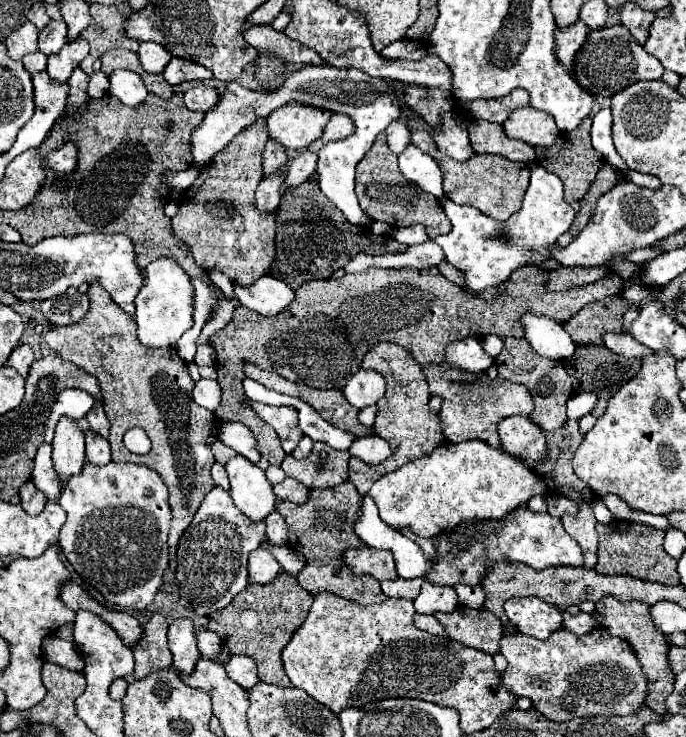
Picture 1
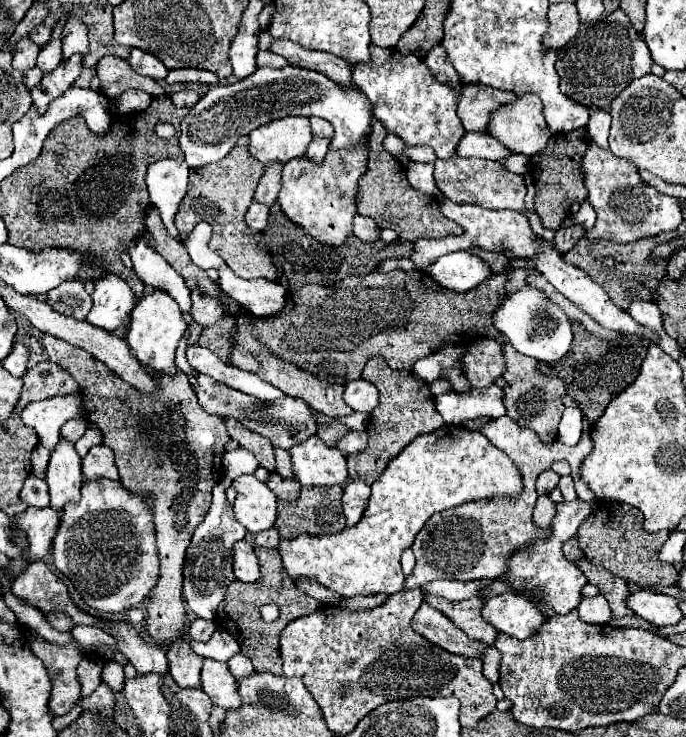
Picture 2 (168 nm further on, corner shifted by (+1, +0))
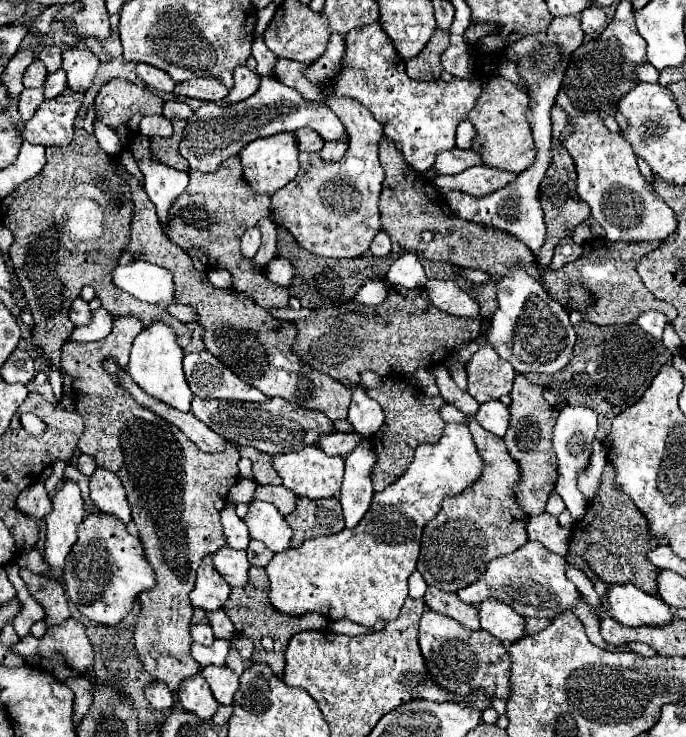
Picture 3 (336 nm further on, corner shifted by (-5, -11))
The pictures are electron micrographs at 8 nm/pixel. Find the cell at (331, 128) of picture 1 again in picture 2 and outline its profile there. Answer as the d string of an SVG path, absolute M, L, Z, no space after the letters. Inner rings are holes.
M311 117L311 129L313 129L313 135L315 137L327 137L331 139L333 137L333 129L331 129L331 123L329 121L323 121L319 117Z

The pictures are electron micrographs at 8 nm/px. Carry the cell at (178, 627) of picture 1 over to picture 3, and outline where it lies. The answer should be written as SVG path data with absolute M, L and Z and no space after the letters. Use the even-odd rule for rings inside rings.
M197 674L195 678L189 678L181 684L181 688L177 692L177 700L185 710L197 714L203 720L211 720L219 706L209 690L209 684L205 680L201 680L201 674Z

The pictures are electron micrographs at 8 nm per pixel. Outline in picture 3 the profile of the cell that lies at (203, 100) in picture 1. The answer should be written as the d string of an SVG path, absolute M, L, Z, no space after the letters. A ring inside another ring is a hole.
M167 100L167 102L163 104L163 116L169 118L169 120L173 120L173 118L183 118L183 120L187 120L191 114L193 114L193 110L191 110L185 102Z

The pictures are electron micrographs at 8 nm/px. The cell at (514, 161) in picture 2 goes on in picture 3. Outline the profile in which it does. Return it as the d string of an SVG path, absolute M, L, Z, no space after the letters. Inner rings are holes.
M471 166L453 176L437 176L433 182L441 194L447 194L449 190L459 190L459 192L481 198L481 196L487 196L487 194L503 188L505 184L513 182L515 178L517 178L517 174L511 174L505 170L487 168L487 166Z

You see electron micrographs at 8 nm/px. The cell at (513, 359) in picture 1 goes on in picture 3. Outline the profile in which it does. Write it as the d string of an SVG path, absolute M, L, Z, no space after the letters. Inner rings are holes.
M523 374L515 376L515 384L509 396L513 400L509 406L511 424L503 440L509 450L509 456L513 456L513 460L519 464L521 472L517 484L513 486L513 494L527 516L537 516L545 512L545 504L557 482L557 460L551 446L551 432L555 426L557 408L545 402L543 386L531 384Z

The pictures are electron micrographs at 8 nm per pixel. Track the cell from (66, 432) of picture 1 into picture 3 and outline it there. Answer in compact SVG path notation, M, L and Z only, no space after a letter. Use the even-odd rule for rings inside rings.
M71 480L63 482L63 486L53 496L53 512L47 514L45 526L47 526L47 540L45 540L45 552L43 560L49 564L49 574L45 578L49 580L61 580L65 558L69 556L73 544L77 542L77 526L83 522L83 500L81 490Z

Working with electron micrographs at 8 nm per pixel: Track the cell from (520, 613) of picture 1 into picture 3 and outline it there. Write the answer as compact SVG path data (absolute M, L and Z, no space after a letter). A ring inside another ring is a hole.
M485 600L479 606L481 628L501 642L515 642L525 634L525 618L497 600Z

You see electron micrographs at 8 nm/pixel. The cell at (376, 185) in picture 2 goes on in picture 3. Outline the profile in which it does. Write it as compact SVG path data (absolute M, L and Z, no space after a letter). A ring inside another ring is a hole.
M383 138L379 144L379 160L385 170L383 192L379 198L381 224L395 244L399 244L403 250L425 254L425 258L431 262L449 262L463 268L477 268L491 276L505 276L509 268L521 260L527 274L541 282L541 274L537 272L533 252L529 252L529 248L525 248L525 244L521 244L517 236L505 230L493 230L475 222L461 220L447 206L445 198L437 192L437 188L433 188L433 184L425 180L423 174L407 168L401 150L397 150L395 144L387 138ZM421 232L431 232L433 240L423 242Z

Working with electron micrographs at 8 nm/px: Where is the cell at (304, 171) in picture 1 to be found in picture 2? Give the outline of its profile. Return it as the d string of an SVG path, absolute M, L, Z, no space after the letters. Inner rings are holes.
M313 139L311 143L309 143L309 147L307 147L307 159L311 159L313 163L319 163L319 161L323 161L323 157L327 155L327 149L329 147L329 139Z

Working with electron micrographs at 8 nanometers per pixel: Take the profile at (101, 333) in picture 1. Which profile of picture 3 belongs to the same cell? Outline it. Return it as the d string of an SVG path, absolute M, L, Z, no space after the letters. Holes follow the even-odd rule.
M133 316L117 318L113 322L113 330L107 338L99 342L89 344L77 344L77 342L65 342L61 350L61 370L73 376L73 396L77 412L81 414L85 422L85 432L79 440L79 450L83 454L89 454L95 458L97 468L105 468L121 478L127 502L131 508L133 522L137 524L139 538L145 546L145 556L149 564L155 570L157 584L139 596L141 612L137 614L137 620L133 624L133 642L137 656L143 664L143 670L151 674L153 682L163 682L169 686L169 690L175 694L179 684L187 678L193 678L199 674L199 664L191 658L191 616L193 606L189 602L189 592L195 584L195 572L203 560L205 554L217 552L223 548L225 534L219 520L219 512L225 508L225 500L229 489L238 481L239 474L237 464L239 452L229 444L227 452L221 454L205 454L201 452L185 434L181 434L175 426L165 422L161 416L153 414L151 410L143 408L127 390L123 390L117 376L111 376L105 372L103 362L113 358L119 368L127 366L131 342L135 336L143 330L141 320L135 320Z

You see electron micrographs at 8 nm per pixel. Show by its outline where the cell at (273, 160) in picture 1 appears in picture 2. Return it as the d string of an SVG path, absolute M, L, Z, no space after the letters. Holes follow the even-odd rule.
M267 165L265 167L265 173L263 173L263 177L261 177L259 185L257 185L257 191L255 191L257 201L271 205L277 199L281 169L283 169L281 165Z

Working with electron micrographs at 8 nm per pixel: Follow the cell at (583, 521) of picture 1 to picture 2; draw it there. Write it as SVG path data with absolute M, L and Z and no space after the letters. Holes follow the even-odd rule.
M571 537L567 543L563 543L563 553L565 553L565 557L569 559L569 561L579 561L579 557L583 557L585 559L585 553L583 553L583 549L579 549L579 539L577 537Z

